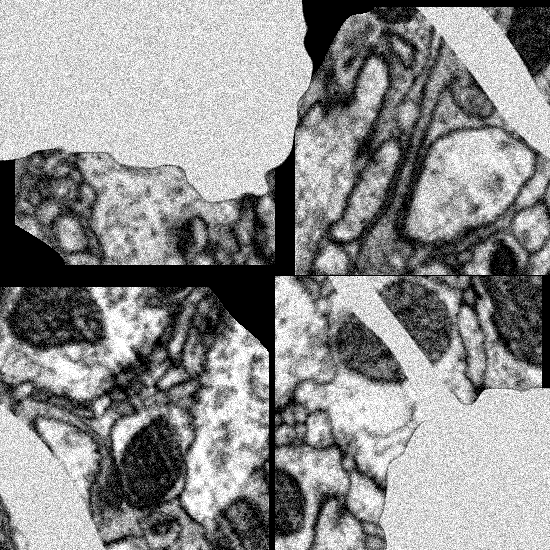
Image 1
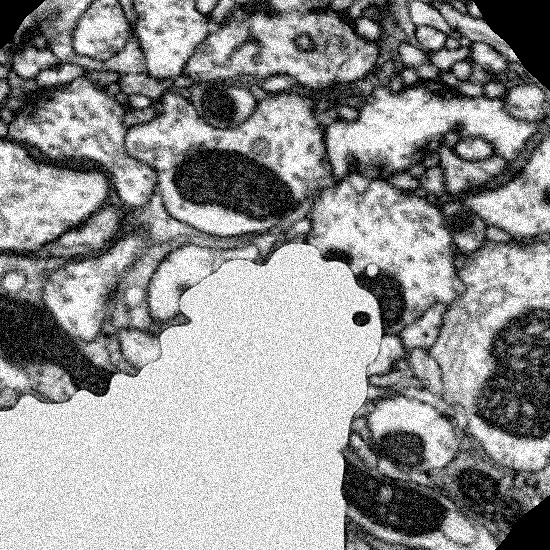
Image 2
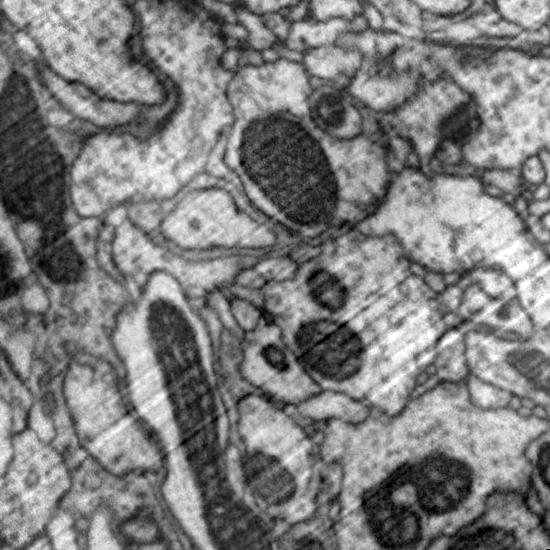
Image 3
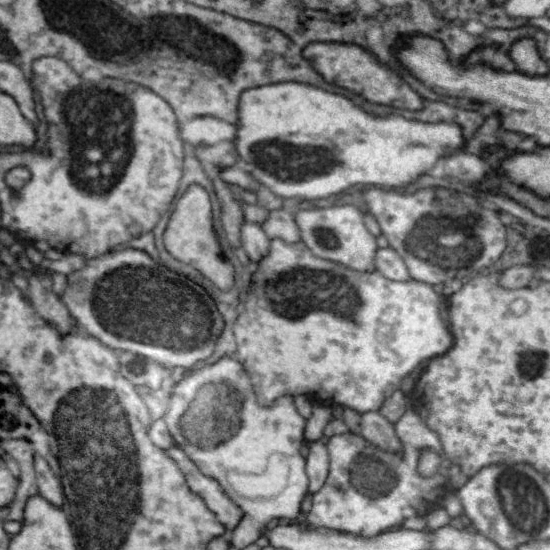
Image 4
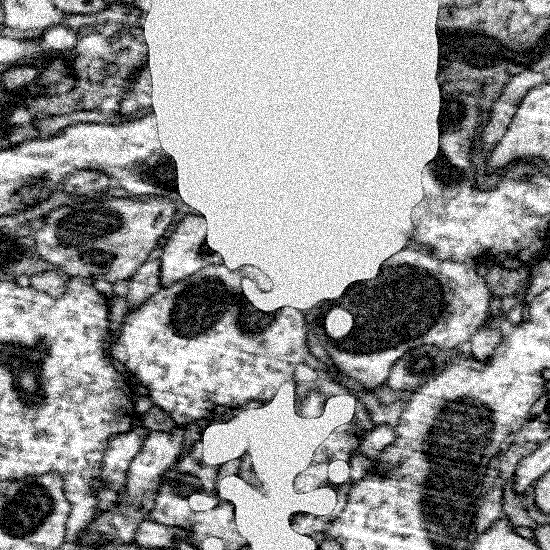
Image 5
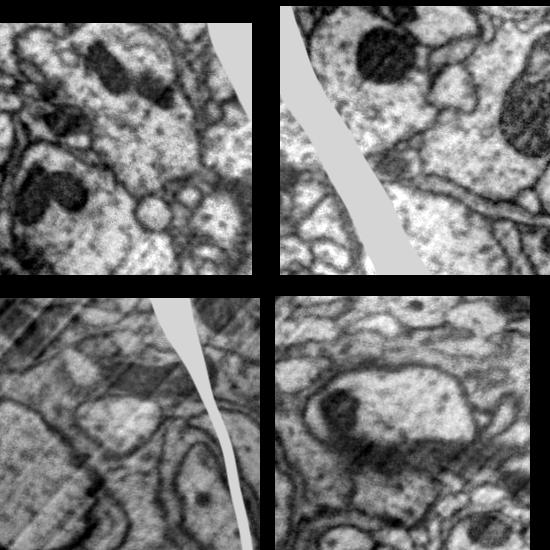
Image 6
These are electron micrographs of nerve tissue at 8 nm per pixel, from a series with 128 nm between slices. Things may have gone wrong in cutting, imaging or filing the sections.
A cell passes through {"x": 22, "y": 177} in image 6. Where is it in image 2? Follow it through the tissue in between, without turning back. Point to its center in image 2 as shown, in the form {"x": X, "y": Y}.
{"x": 251, "y": 40}

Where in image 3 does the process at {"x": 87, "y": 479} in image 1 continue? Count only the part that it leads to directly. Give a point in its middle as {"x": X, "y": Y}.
{"x": 203, "y": 219}

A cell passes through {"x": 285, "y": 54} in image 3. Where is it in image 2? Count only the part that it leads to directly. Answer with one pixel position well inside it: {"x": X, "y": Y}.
{"x": 222, "y": 105}

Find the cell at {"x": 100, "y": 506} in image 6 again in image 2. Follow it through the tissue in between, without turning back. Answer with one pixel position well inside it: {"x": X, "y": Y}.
{"x": 91, "y": 237}

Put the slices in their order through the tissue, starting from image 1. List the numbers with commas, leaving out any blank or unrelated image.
1, 4, 5, 3, 2, 6

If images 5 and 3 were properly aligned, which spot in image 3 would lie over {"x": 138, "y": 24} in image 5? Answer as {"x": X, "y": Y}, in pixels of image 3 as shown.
{"x": 56, "y": 459}

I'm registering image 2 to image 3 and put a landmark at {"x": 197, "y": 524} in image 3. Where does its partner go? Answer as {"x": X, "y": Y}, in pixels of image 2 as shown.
{"x": 359, "y": 523}

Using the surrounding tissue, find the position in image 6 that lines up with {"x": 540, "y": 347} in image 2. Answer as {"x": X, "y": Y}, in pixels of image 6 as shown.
{"x": 546, "y": 121}

